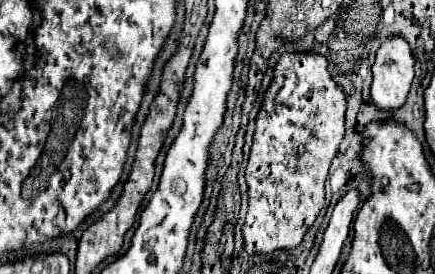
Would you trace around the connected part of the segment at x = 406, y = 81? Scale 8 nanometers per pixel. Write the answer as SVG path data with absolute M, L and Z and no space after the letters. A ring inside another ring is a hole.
M402 36L388 38L378 54L372 68L372 102L380 110L398 110L404 106L414 80L414 56L408 42Z

